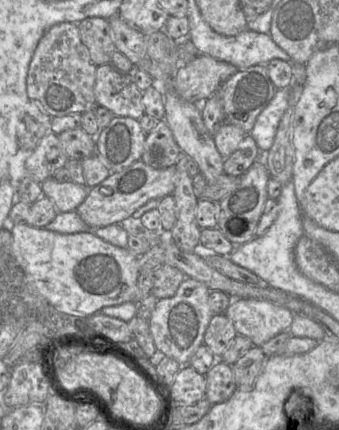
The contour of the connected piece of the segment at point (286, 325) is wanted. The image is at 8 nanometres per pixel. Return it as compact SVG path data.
M252 298L232 299L224 314L237 334L248 337L258 347L289 330L294 318L294 313L284 306Z

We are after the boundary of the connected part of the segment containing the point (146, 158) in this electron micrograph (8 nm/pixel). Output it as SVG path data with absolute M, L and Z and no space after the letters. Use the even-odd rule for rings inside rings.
M165 120L158 122L146 136L141 161L155 169L174 168L182 151Z

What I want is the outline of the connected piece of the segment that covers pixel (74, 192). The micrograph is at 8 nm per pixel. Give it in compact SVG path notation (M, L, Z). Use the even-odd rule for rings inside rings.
M49 178L41 183L43 195L50 198L59 213L75 211L86 199L89 188L72 181L58 182Z

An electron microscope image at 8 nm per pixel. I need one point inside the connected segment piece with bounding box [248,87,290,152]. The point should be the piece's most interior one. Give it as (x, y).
(266, 125)

